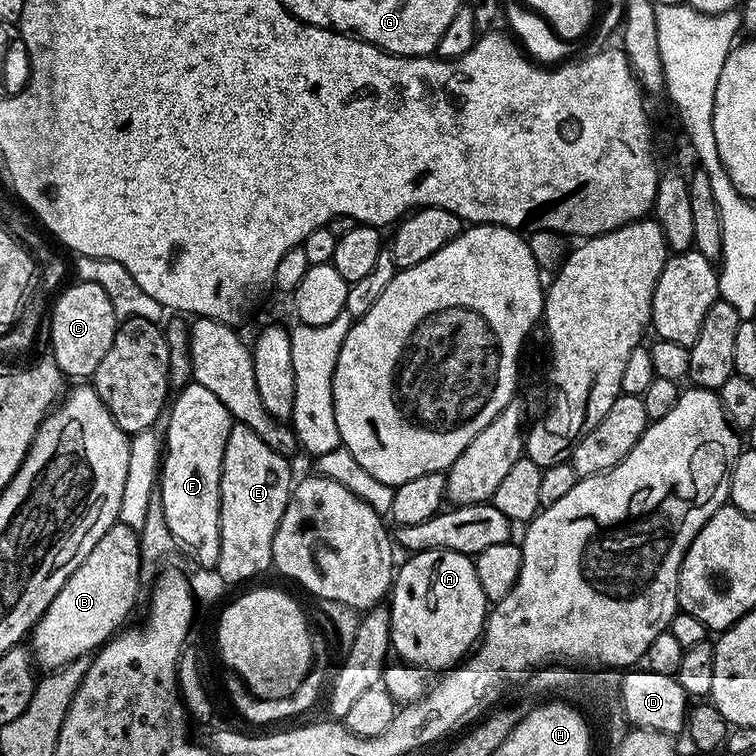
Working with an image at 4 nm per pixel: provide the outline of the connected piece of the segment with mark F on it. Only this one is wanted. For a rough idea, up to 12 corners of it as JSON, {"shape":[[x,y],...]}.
{"shape":[[206,386],[175,393],[158,489],[176,542],[209,570],[233,418]]}

